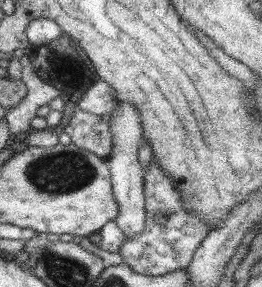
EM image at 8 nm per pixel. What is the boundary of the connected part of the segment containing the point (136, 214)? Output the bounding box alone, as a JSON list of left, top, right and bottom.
[107,101,146,239]

